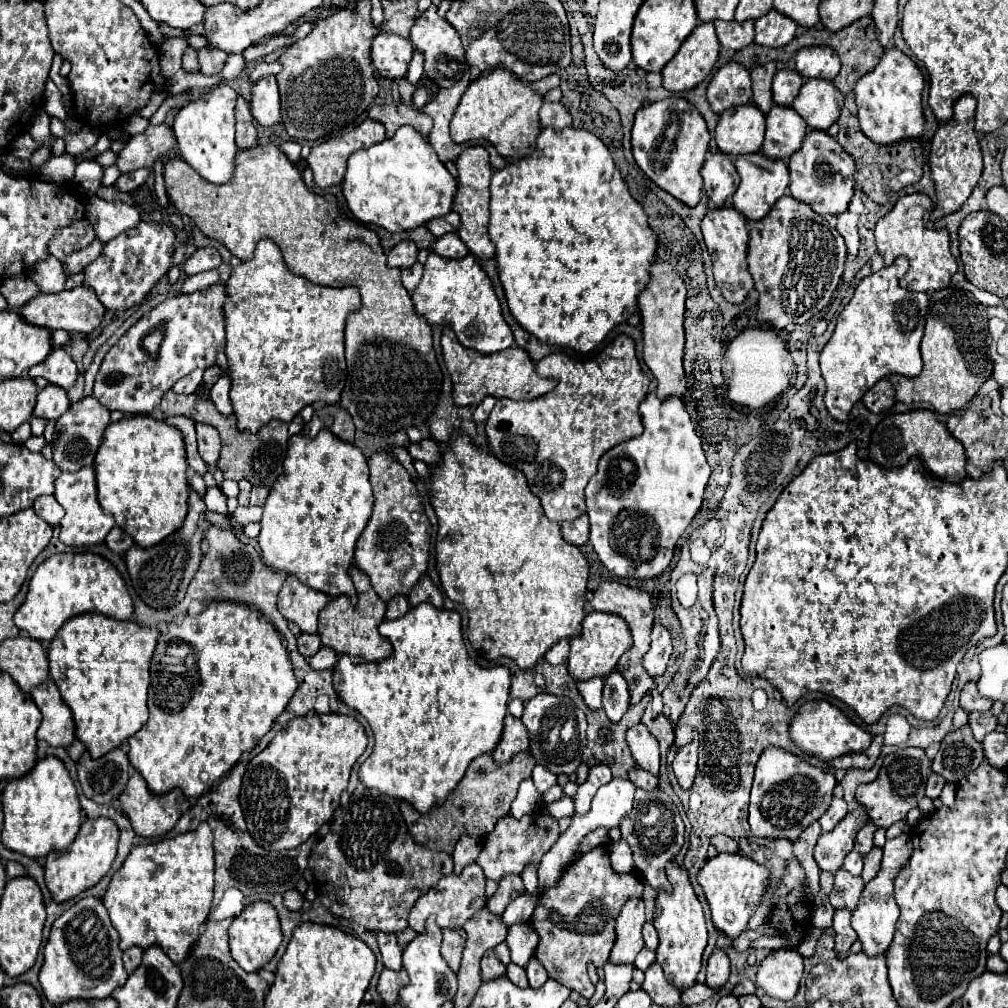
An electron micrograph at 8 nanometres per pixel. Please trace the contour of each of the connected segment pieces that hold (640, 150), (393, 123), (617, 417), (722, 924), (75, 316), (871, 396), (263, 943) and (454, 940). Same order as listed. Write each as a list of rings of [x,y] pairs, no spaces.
[[[669,97],[649,105],[643,105],[635,113],[631,147],[637,165],[643,173],[657,183],[663,191],[671,193],[675,199],[683,201],[689,207],[695,207],[701,199],[703,179],[699,169],[705,161],[709,147],[709,129],[701,113],[683,97]]]
[[[391,103],[391,105],[373,105],[369,109],[369,117],[383,123],[387,129],[387,137],[393,137],[395,131],[403,125],[415,127],[419,133],[429,135],[433,121],[423,111],[407,107],[403,103]]]
[[[627,335],[615,337],[607,347],[591,353],[589,357],[551,353],[535,365],[535,371],[545,379],[557,379],[557,387],[533,401],[499,399],[485,423],[489,449],[495,457],[525,473],[531,491],[541,499],[545,515],[551,521],[573,521],[585,513],[583,489],[595,475],[601,455],[617,443],[633,439],[643,431],[639,403],[647,397],[651,379],[641,371],[639,359],[635,355],[635,343]]]
[[[719,853],[699,869],[697,883],[703,887],[705,897],[711,905],[713,925],[727,937],[739,937],[767,895],[769,869],[743,853]]]
[[[79,285],[69,291],[61,291],[55,295],[37,295],[29,299],[19,313],[27,319],[33,321],[33,325],[45,325],[47,329],[65,329],[65,331],[77,331],[77,333],[91,333],[103,319],[105,307],[97,299],[95,291],[91,287]]]
[[[881,379],[877,385],[873,385],[873,389],[869,389],[863,395],[863,405],[871,413],[881,413],[881,411],[893,407],[893,403],[895,403],[895,389],[889,383],[889,379]]]
[[[255,901],[247,905],[231,923],[229,927],[229,949],[231,957],[245,969],[245,971],[259,971],[269,959],[275,955],[277,947],[281,945],[281,927],[279,915],[267,901]]]
[[[445,929],[443,931],[441,953],[453,973],[457,973],[461,967],[461,955],[465,949],[465,941],[467,941],[467,935],[463,929]]]

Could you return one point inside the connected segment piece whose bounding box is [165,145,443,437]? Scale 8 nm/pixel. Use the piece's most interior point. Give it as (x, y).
(393, 382)

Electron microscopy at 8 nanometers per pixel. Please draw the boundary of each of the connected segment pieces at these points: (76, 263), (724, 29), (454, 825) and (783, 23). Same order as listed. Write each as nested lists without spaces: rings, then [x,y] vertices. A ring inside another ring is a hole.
[[[93,241],[93,245],[89,245],[89,247],[73,253],[73,257],[69,257],[69,261],[63,263],[65,269],[67,269],[67,273],[79,273],[79,271],[83,271],[89,263],[93,263],[103,253],[103,247],[105,247],[105,243]]]
[[[713,21],[719,43],[729,51],[741,51],[749,43],[753,43],[753,21]]]
[[[519,753],[509,765],[497,765],[491,755],[473,759],[469,763],[465,777],[457,785],[457,789],[453,789],[453,793],[449,793],[445,803],[437,807],[431,815],[419,815],[409,803],[403,803],[403,801],[399,803],[405,823],[409,827],[409,833],[419,845],[425,845],[433,851],[447,851],[447,853],[453,853],[457,839],[463,833],[469,833],[477,841],[485,839],[493,831],[497,819],[509,813],[509,807],[517,795],[519,783],[531,777],[533,767],[535,767],[535,761],[529,753]],[[439,833],[441,835],[447,833],[447,841],[443,841]]]
[[[777,9],[767,11],[763,17],[755,19],[755,43],[765,47],[783,47],[787,45],[797,31],[797,23]]]

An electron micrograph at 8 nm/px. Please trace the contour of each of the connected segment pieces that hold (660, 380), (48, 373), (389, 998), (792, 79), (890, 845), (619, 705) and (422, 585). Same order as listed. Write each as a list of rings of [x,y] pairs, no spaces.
[[[655,259],[651,269],[651,281],[639,297],[639,313],[643,327],[643,359],[647,367],[657,377],[657,397],[665,401],[667,397],[677,395],[683,399],[687,391],[687,379],[683,371],[683,349],[685,349],[685,333],[683,333],[683,313],[685,313],[685,291],[683,281],[675,273],[675,269]]]
[[[55,347],[43,363],[29,369],[29,377],[39,377],[39,375],[45,377],[49,383],[59,385],[67,391],[75,385],[79,371],[77,371],[77,365],[71,359],[71,355],[67,351],[63,351],[61,347]]]
[[[383,969],[381,977],[379,977],[379,985],[377,991],[383,997],[387,1007],[393,1007],[395,1003],[399,1003],[399,989],[405,987],[409,983],[409,977],[405,971],[391,971],[391,969]]]
[[[781,69],[773,77],[773,101],[777,105],[791,105],[803,85],[803,77],[797,71]]]
[[[877,827],[873,839],[875,839],[877,847],[885,845],[883,847],[881,869],[865,885],[865,891],[863,891],[863,895],[859,899],[859,905],[857,905],[857,909],[853,911],[853,917],[851,917],[851,925],[857,931],[859,941],[863,943],[863,953],[869,955],[869,957],[885,955],[885,951],[889,949],[889,945],[893,941],[895,923],[899,919],[899,909],[897,909],[897,903],[893,901],[893,881],[895,881],[897,871],[901,869],[901,865],[905,865],[905,861],[909,861],[909,857],[911,857],[911,845],[909,845],[909,837],[907,835],[899,835],[899,837],[895,837],[895,839],[891,839],[891,841],[885,843],[885,829]]]
[[[615,669],[609,677],[605,677],[605,685],[603,685],[603,711],[615,723],[627,713],[631,705],[629,685],[621,675],[623,673]]]
[[[421,577],[421,581],[417,581],[417,587],[413,587],[413,593],[409,593],[409,603],[415,607],[419,603],[431,603],[435,607],[443,607],[443,595],[439,593],[439,589],[433,585],[431,577]]]

